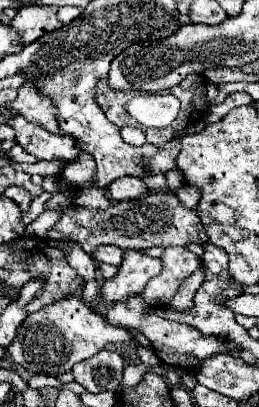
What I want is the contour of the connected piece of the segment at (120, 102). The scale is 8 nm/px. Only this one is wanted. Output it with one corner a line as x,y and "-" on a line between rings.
104,78
104,82
100,82
100,86
96,86
96,102
100,104
100,108
106,112
108,120
114,122
116,126
138,126
142,128
138,122
130,122
126,118
126,92
116,92
116,90
108,90
108,82

